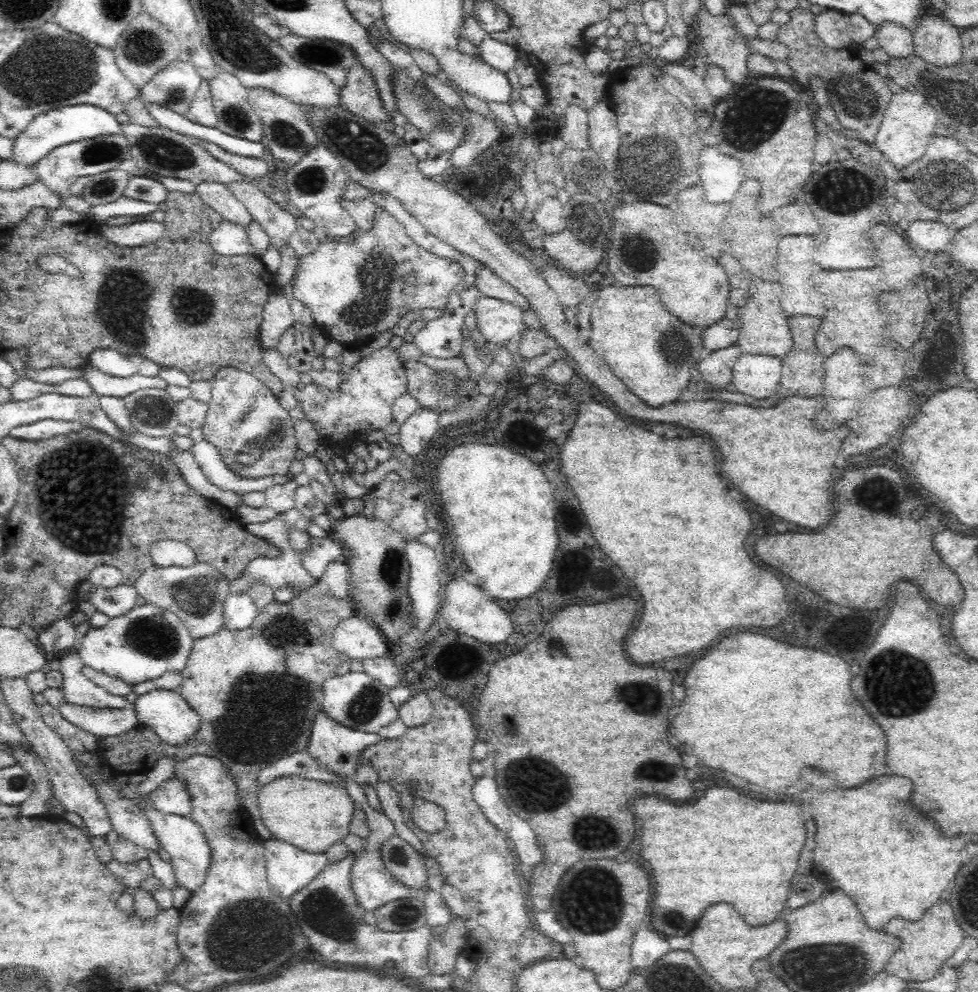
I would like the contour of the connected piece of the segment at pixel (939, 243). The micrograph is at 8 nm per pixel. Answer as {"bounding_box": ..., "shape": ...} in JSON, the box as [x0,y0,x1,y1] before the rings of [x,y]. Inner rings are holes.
{"bounding_box":[906,221,954,252],"shape":[[[912,221],[906,231],[912,248],[918,246],[926,252],[947,250],[954,235],[945,224],[934,221]]]}

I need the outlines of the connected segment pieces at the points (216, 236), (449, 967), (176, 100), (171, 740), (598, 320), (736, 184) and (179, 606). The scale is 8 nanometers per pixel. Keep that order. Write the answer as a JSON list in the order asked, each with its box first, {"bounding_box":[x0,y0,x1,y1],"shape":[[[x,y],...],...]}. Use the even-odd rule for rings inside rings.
[{"bounding_box":[210,220,251,256],"shape":[[[222,220],[210,235],[210,244],[224,256],[245,255],[251,252],[247,230],[240,224]]]},{"bounding_box":[427,916,467,976],"shape":[[[456,916],[445,926],[445,933],[441,937],[434,935],[430,939],[427,962],[429,974],[440,976],[454,970],[456,958],[467,944],[466,934],[463,916]]]},{"bounding_box":[140,59,203,115],"shape":[[[176,59],[142,87],[140,96],[146,103],[165,106],[184,115],[202,82],[203,78],[188,60]]]},{"bounding_box":[135,690,201,746],"shape":[[[152,690],[135,701],[135,712],[141,726],[150,729],[170,746],[182,746],[201,727],[200,715],[188,704],[178,690]]]},{"bounding_box":[589,284,712,408],"shape":[[[610,284],[592,291],[589,345],[610,370],[622,378],[628,390],[648,406],[658,408],[673,403],[690,384],[690,376],[696,376],[698,362],[712,352],[703,346],[703,333],[698,332],[702,329],[686,326],[664,310],[658,292],[652,286],[614,286]]]},{"bounding_box":[698,146,746,204],"shape":[[[716,146],[702,150],[698,174],[704,186],[706,200],[712,204],[730,202],[746,178],[742,172],[742,164],[736,158],[718,152]]]},{"bounding_box":[134,562,245,639],"shape":[[[194,562],[192,566],[186,567],[159,567],[154,564],[142,571],[142,574],[136,580],[134,587],[138,591],[138,594],[142,598],[146,599],[147,603],[155,604],[164,610],[171,610],[178,618],[190,628],[192,632],[192,638],[198,639],[202,637],[210,637],[212,634],[218,632],[220,628],[223,628],[223,610],[224,601],[226,597],[231,593],[229,586],[232,581],[241,579],[245,570],[238,574],[237,578],[226,578],[218,569],[214,568],[211,564]]]}]

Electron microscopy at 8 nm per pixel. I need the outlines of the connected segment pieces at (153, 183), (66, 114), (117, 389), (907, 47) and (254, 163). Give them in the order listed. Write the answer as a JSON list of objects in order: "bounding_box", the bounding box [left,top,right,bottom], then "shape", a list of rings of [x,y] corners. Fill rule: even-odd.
[{"bounding_box":[122,175,169,204],"shape":[[[134,175],[128,178],[122,196],[142,202],[160,204],[167,199],[168,193],[169,190],[158,177]]]},{"bounding_box":[8,104,124,165],"shape":[[[75,104],[60,109],[48,110],[34,117],[32,122],[13,140],[12,154],[8,161],[19,165],[34,165],[40,158],[66,144],[92,140],[94,137],[124,135],[121,124],[115,115],[100,106],[92,104]]]},{"bounding_box":[84,365,167,399],"shape":[[[89,365],[84,370],[84,379],[90,383],[94,394],[100,397],[113,397],[124,399],[130,392],[140,388],[166,388],[167,384],[158,376],[143,376],[141,373],[132,374],[127,378],[120,379],[116,376],[109,376]]]},{"bounding_box":[875,22,914,57],"shape":[[[883,22],[875,32],[877,44],[891,57],[909,57],[914,54],[913,31],[896,23]]]},{"bounding_box":[192,139,272,178],"shape":[[[192,139],[192,142],[204,147],[204,149],[210,152],[214,158],[217,158],[220,162],[225,162],[230,168],[233,168],[236,172],[239,172],[244,176],[262,178],[262,176],[271,173],[272,166],[270,166],[270,162],[268,162],[268,159],[266,158],[246,158],[245,156],[226,152],[226,150],[223,150],[216,144],[209,144],[208,142],[203,142],[198,139]]]}]

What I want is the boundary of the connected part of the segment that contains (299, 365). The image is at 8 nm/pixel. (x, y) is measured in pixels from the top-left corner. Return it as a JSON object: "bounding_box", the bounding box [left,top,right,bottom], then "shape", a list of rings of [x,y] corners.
{"bounding_box":[276,320,316,373],"shape":[[[295,320],[280,335],[276,350],[282,354],[290,367],[298,370],[298,373],[310,371],[316,358],[308,326]]]}

